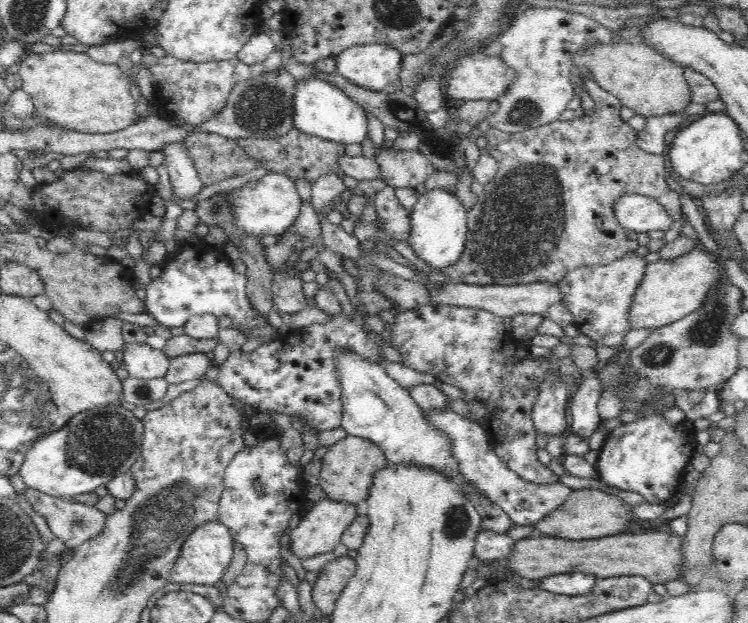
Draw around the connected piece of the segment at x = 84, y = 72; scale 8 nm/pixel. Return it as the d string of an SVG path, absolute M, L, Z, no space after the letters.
M73 51L29 52L20 60L17 73L23 81L20 89L32 98L37 114L54 125L85 134L107 134L123 130L135 120L137 106L130 93L130 79L117 64L94 62L87 53Z

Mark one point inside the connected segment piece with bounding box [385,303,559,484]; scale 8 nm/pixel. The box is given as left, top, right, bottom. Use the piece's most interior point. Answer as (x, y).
(473, 349)

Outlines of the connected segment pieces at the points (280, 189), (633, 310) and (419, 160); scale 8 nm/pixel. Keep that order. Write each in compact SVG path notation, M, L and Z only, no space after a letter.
M270 172L256 181L231 190L224 202L230 207L233 224L238 230L260 237L264 234L280 236L292 228L302 206L302 197L290 177Z
M681 235L674 242L666 242L659 250L660 260L646 264L644 278L634 294L634 302L628 312L632 328L658 328L702 308L702 302L710 294L712 286L722 282L725 271L721 261L704 251L697 239Z
M382 147L374 158L381 169L380 178L394 188L415 188L435 172L430 160L418 149L396 151Z

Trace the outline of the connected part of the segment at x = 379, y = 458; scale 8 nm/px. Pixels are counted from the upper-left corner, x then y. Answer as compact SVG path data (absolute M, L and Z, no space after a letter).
M346 435L325 452L321 462L319 485L330 500L363 505L375 474L387 464L384 451L378 445L365 438Z

